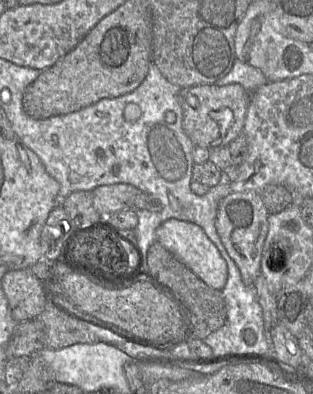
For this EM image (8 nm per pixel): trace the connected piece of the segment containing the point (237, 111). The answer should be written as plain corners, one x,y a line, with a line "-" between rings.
215,84
183,87
180,102
183,110
183,130
193,146
206,149
226,147
243,132
251,93
239,84
216,86

